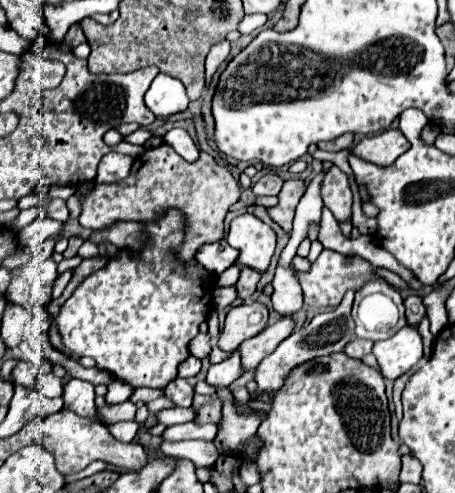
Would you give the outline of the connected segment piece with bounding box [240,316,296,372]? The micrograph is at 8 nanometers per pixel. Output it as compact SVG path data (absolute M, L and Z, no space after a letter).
M284 316L278 322L266 326L260 334L256 334L254 338L246 340L240 344L240 352L242 352L242 368L244 372L248 368L256 368L260 364L260 360L264 356L268 356L270 352L276 350L276 346L288 338L294 330L294 318L292 316Z

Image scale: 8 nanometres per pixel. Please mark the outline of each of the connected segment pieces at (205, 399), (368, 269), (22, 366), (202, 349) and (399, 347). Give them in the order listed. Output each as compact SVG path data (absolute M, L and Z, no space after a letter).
M196 394L192 406L198 412L198 416L196 416L198 424L206 424L206 422L216 424L222 416L222 400L218 396L212 396L212 400L210 400L210 396L198 396Z
M324 250L320 258L312 264L310 272L298 272L298 280L304 292L304 304L314 306L314 308L336 308L346 294L346 290L358 290L362 288L364 282L372 280L372 266L364 258L354 258L352 262L346 262L346 256L338 252Z
M18 360L18 364L12 370L12 380L22 384L22 386L34 388L38 374L40 374L40 368L36 364L32 364L28 360Z
M198 334L190 340L190 354L196 358L206 358L210 354L210 336L208 334Z
M404 326L394 336L374 342L372 354L378 360L380 374L388 380L396 380L422 358L422 338L418 328Z

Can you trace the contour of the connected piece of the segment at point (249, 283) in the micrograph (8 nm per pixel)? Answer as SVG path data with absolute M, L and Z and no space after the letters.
M240 268L240 278L234 284L234 288L238 292L238 298L242 298L242 300L250 298L254 294L254 290L256 290L258 280L260 280L258 272L250 272L250 268Z

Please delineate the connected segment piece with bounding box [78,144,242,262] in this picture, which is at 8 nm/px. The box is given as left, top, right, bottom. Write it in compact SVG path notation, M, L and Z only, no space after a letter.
M164 144L142 152L134 160L128 178L112 184L94 184L94 188L82 196L82 214L78 222L90 230L104 230L114 222L148 224L170 208L178 208L186 220L186 228L184 242L176 248L176 256L182 262L190 262L202 244L224 238L224 218L230 206L240 200L240 192L240 184L224 166L218 166L210 154L202 152L200 158L190 164L178 156L172 146Z

